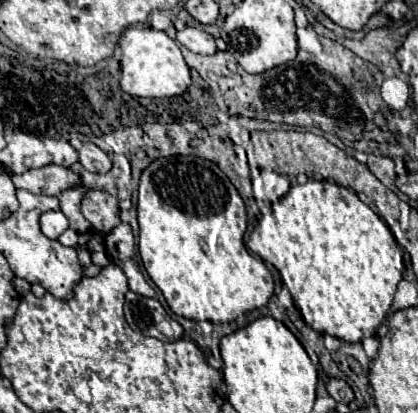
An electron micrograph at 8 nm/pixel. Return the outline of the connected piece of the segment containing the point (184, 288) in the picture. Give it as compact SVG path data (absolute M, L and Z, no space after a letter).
M171 156L171 158L157 158L153 160L141 174L139 180L139 202L137 202L137 214L139 214L139 256L143 260L143 266L149 274L149 278L155 282L155 286L163 292L165 302L169 304L169 308L183 318L201 322L201 320L211 320L211 322L233 322L235 318L243 316L245 312L251 312L255 308L261 308L269 302L269 298L273 296L273 276L267 270L267 266L263 264L261 258L253 256L247 252L245 244L243 244L243 234L245 234L245 226L247 226L247 214L245 214L245 204L239 196L239 192L235 190L235 186L231 184L231 180L219 170L217 164L197 158L197 156Z

